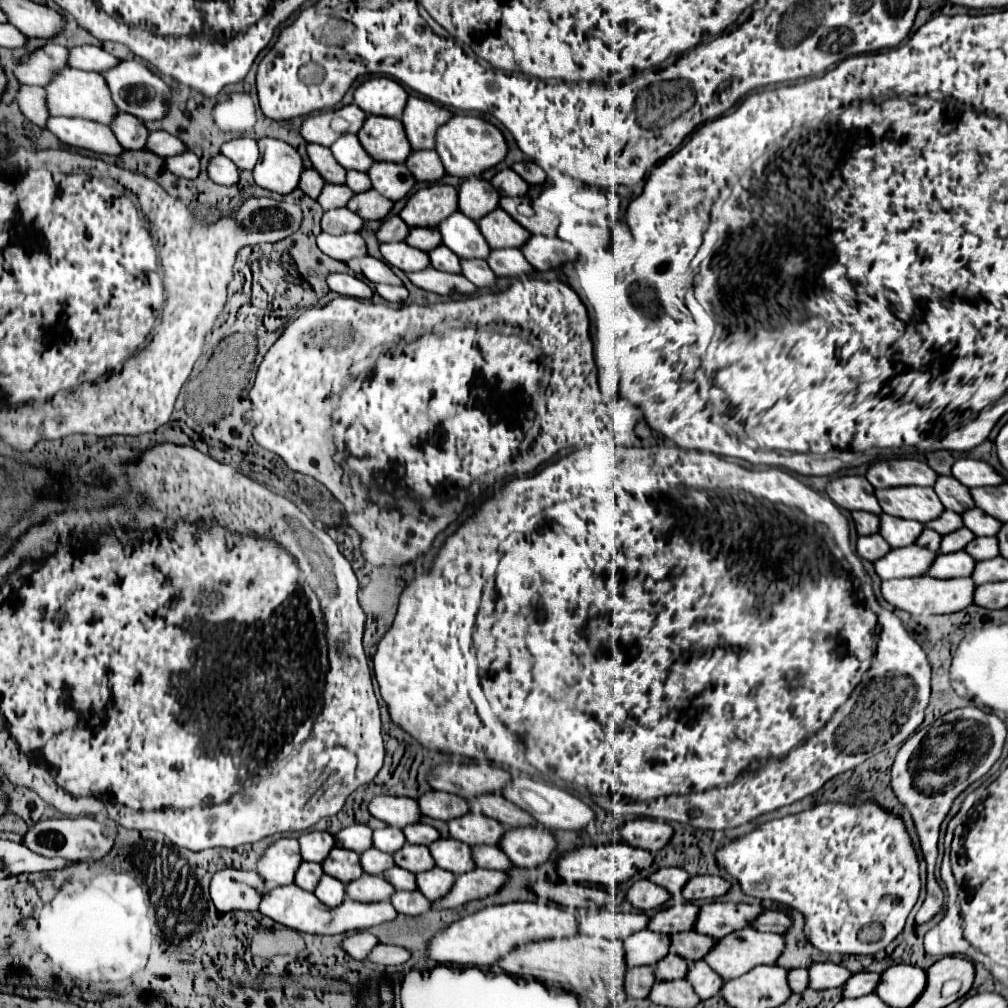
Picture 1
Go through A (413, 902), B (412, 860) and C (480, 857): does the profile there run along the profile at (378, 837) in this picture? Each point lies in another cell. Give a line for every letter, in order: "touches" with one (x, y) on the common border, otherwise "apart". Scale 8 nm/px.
A: apart
B: touches (399, 848)
C: apart

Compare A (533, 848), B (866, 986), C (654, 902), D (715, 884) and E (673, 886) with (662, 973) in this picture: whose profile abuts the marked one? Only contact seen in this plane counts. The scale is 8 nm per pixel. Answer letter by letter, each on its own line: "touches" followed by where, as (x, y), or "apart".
A: apart
B: apart
C: apart
D: apart
E: apart

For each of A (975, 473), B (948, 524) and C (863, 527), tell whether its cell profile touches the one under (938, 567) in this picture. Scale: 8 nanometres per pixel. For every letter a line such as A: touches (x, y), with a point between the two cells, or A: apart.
A: apart
B: apart
C: apart

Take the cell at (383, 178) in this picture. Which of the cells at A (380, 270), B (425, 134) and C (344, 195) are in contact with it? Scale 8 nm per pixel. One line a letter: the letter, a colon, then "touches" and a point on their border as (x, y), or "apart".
A: apart
B: apart
C: apart

